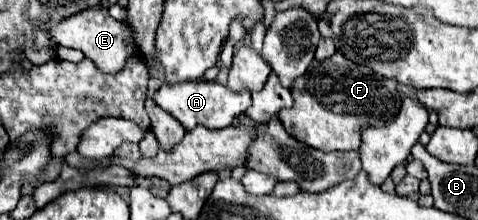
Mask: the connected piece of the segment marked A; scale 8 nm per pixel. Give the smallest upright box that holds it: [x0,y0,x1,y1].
[155,80,251,130]

